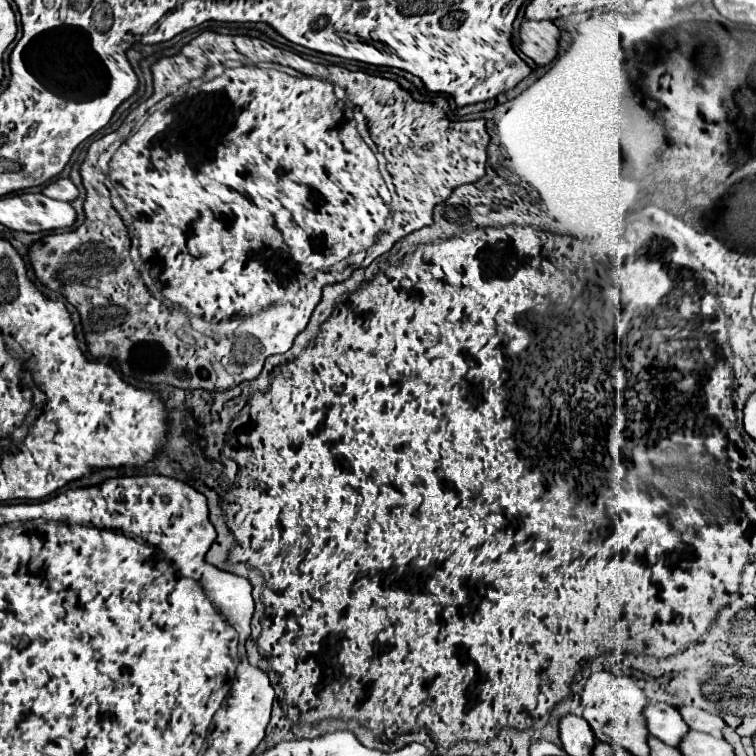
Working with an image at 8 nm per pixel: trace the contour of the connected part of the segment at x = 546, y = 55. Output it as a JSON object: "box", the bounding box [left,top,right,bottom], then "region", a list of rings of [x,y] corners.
{"box":[520,20,560,66],"region":[[[524,20],[520,26],[520,50],[538,66],[550,64],[558,54],[560,32],[554,22]]]}

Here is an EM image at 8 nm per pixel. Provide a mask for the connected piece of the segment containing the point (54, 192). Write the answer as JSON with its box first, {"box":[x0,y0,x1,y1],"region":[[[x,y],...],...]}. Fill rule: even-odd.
{"box":[44,178,82,200],"region":[[[60,178],[54,184],[48,184],[44,188],[46,196],[52,196],[56,200],[76,200],[82,196],[82,190],[68,178]]]}

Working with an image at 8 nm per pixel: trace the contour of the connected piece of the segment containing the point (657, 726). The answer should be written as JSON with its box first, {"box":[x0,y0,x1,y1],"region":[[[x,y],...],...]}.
{"box":[644,702,688,746],"region":[[[648,702],[644,708],[644,720],[648,724],[648,732],[668,746],[678,746],[684,732],[688,732],[680,712],[664,702]]]}

